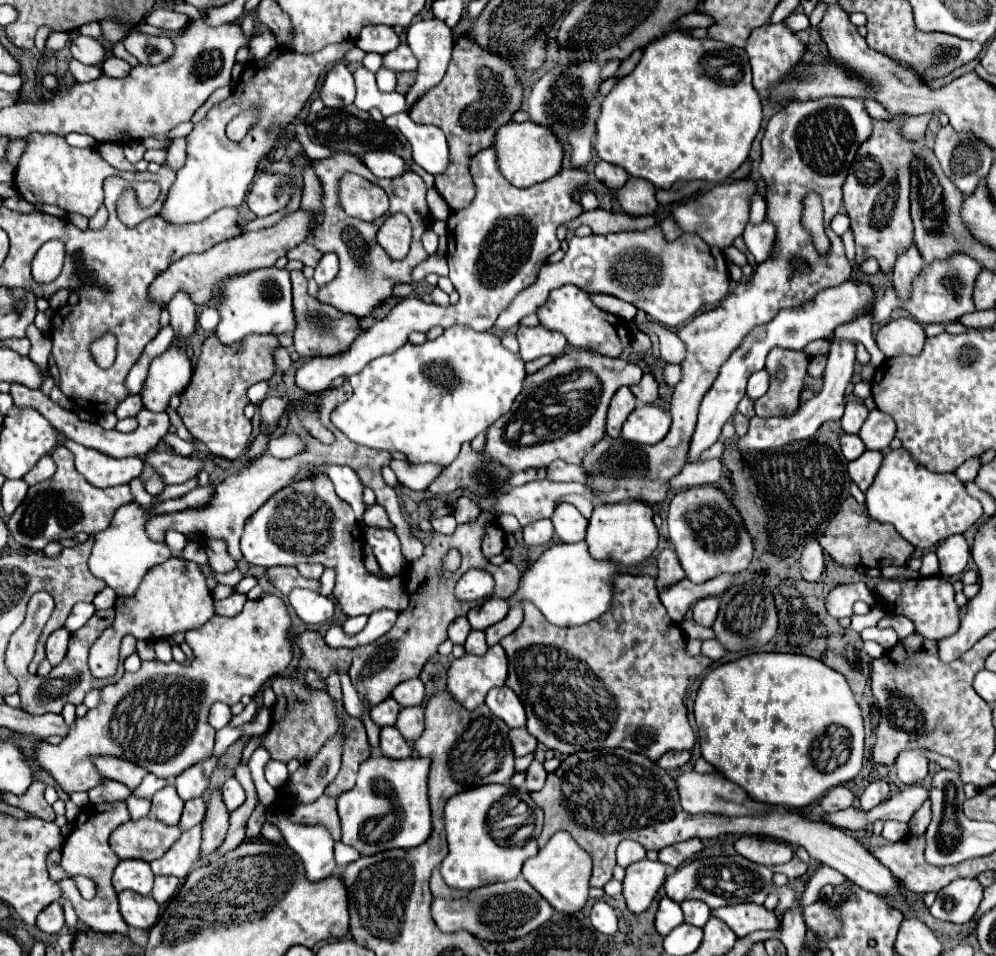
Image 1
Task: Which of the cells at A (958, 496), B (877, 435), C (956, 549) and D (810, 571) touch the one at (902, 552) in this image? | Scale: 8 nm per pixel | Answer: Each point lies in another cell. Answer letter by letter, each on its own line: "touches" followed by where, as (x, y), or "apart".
A: touches (892, 525)
B: apart
C: apart
D: touches (821, 547)

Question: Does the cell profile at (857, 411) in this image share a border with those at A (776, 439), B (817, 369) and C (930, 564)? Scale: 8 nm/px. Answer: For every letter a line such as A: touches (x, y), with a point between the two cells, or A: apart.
A: touches (843, 411)
B: apart
C: apart

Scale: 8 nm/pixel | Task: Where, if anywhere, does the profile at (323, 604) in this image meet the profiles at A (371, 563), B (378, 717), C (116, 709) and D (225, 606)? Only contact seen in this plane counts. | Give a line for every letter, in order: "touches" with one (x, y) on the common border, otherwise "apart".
A: apart
B: apart
C: touches (288, 607)
D: apart

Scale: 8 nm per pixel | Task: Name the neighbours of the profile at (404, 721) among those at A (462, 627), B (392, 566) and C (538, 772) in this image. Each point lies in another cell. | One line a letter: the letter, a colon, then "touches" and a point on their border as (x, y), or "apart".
A: apart
B: apart
C: apart

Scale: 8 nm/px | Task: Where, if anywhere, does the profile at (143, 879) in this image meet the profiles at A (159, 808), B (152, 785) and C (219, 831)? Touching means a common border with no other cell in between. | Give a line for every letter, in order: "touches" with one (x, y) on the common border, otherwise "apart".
A: apart
B: apart
C: apart

